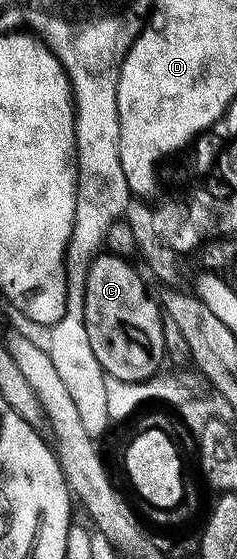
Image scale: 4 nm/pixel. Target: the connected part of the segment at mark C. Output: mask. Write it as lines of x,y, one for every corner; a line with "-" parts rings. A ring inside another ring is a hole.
100,254
91,261
91,269
87,271
87,289
85,290
85,330
89,332
89,346
93,348
93,355
97,358
97,362
101,362
104,373
118,380
124,380
130,384
137,384
141,380
152,379
160,371
159,363
164,363
165,355
163,350
161,318
159,316
161,313
160,305
157,303
156,297
154,300
147,293
147,288
143,285
143,280
139,277
138,270
131,263
132,261
130,259
110,254

